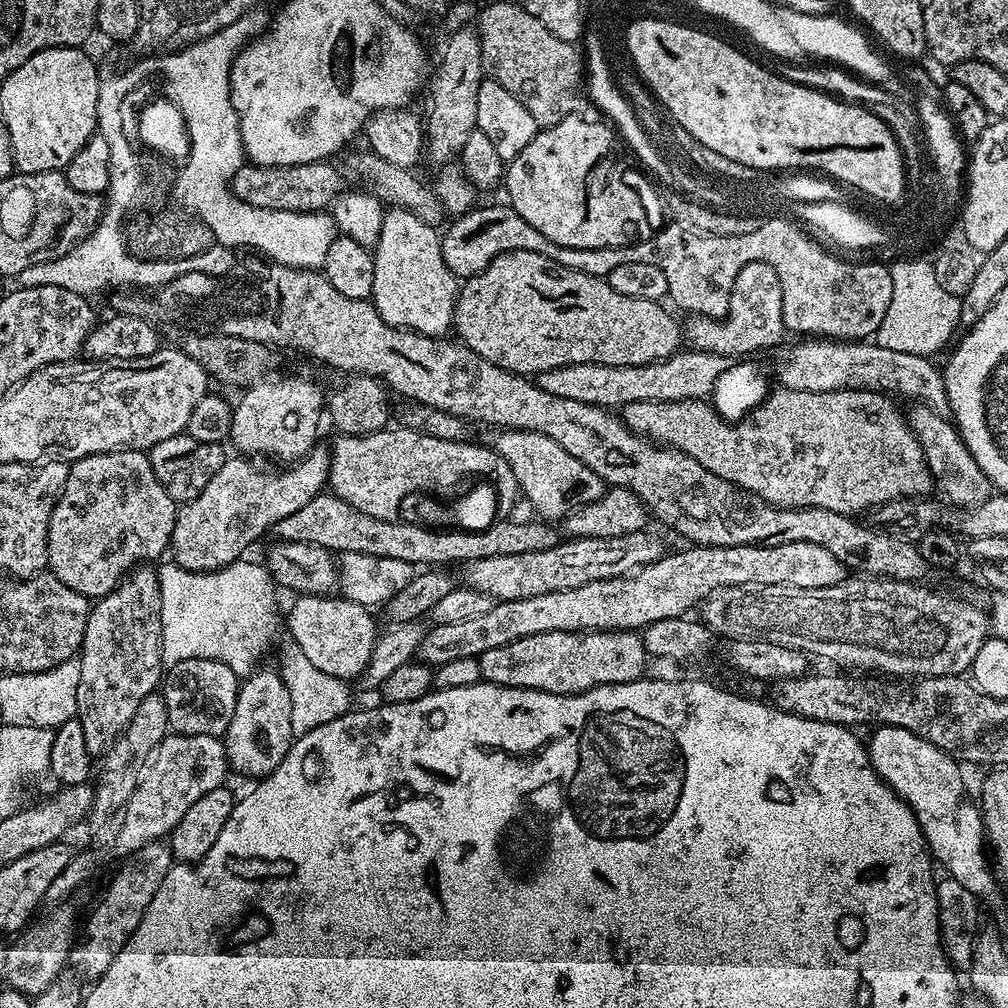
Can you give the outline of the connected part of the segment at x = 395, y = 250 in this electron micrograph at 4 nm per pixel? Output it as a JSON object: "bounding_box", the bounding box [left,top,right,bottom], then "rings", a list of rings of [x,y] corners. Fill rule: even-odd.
{"bounding_box":[370,207,458,338],"rings":[[[393,207],[385,211],[381,236],[374,247],[374,290],[370,302],[387,324],[395,328],[407,328],[424,336],[444,338],[453,327],[452,316],[456,312],[458,278],[446,266],[440,245],[441,233],[435,227],[420,221],[412,212]]]}

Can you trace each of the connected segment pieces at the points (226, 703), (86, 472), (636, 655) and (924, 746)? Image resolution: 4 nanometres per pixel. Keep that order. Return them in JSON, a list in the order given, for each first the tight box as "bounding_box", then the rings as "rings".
[{"bounding_box":[162,658,241,737],"rings":[[[190,658],[171,665],[162,680],[169,729],[181,736],[223,737],[230,718],[234,718],[241,683],[241,677],[236,676],[230,666],[217,660]]]},{"bounding_box":[48,448,177,598],"rings":[[[122,448],[119,452],[90,454],[81,460],[71,461],[68,464],[68,477],[64,483],[64,489],[61,490],[60,496],[56,500],[56,505],[50,514],[50,522],[48,523],[48,568],[50,569],[51,575],[56,576],[62,582],[66,582],[66,586],[70,586],[70,590],[74,590],[78,594],[89,598],[99,598],[110,594],[119,586],[120,581],[141,562],[159,561],[161,559],[159,556],[163,552],[165,555],[169,551],[174,522],[176,521],[177,507],[176,501],[170,498],[170,494],[166,494],[166,490],[162,490],[162,482],[158,482],[158,478],[154,474],[152,463],[148,461],[147,451],[137,450],[135,448]]]},{"bounding_box":[478,631,650,696],"rings":[[[639,631],[631,632],[547,632],[546,634],[530,634],[526,638],[518,638],[514,642],[506,642],[506,646],[494,646],[494,650],[486,650],[486,654],[478,657],[480,661],[481,681],[506,686],[507,688],[529,688],[539,692],[549,692],[559,696],[573,696],[598,686],[607,684],[625,684],[631,680],[639,680],[645,675],[644,663],[650,660],[644,648],[644,637]]]},{"bounding_box":[867,726,1001,908],"rings":[[[880,726],[875,729],[872,737],[867,737],[868,763],[910,806],[910,810],[918,818],[918,826],[924,835],[924,843],[935,863],[945,868],[947,875],[954,882],[966,886],[970,894],[974,894],[977,901],[996,908],[1000,904],[1001,885],[996,879],[996,873],[990,863],[989,853],[986,851],[986,837],[984,834],[984,817],[975,799],[968,797],[968,788],[964,785],[964,776],[960,773],[961,765],[953,756],[948,756],[938,746],[926,742],[918,734],[905,728],[889,728]]]}]

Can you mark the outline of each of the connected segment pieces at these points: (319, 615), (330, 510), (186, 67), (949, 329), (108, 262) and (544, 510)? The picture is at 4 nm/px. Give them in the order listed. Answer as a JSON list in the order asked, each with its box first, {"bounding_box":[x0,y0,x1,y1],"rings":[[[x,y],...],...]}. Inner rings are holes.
[{"bounding_box":[288,595,378,682],"rings":[[[297,595],[296,600],[292,604],[292,609],[288,612],[288,632],[291,643],[298,646],[298,650],[302,650],[302,654],[306,654],[306,658],[310,658],[313,666],[318,666],[318,670],[325,671],[334,678],[345,682],[352,682],[352,679],[363,677],[366,666],[372,657],[372,651],[376,645],[376,637],[378,635],[378,627],[376,628],[376,620],[371,616],[369,609],[365,605],[354,602],[353,600],[345,600],[337,598],[335,595],[327,596],[301,596]]]},{"bounding_box":[274,494,558,566],"rings":[[[321,494],[310,498],[302,510],[282,518],[274,532],[281,540],[306,542],[319,548],[327,548],[333,554],[349,552],[350,554],[370,554],[377,558],[402,558],[414,566],[463,566],[469,560],[498,558],[502,554],[530,554],[534,550],[550,550],[558,542],[555,527],[532,520],[503,520],[497,518],[488,529],[468,532],[457,526],[427,527],[419,522],[409,522],[404,518],[379,520],[354,510],[350,502],[331,494]]]},{"bounding_box":[162,10,338,270],"rings":[[[249,10],[243,16],[239,16],[230,26],[226,26],[206,38],[196,40],[194,43],[173,51],[171,54],[164,54],[164,76],[162,80],[163,83],[168,83],[167,99],[171,100],[176,108],[184,108],[184,113],[188,115],[188,121],[192,124],[192,144],[194,147],[192,164],[188,166],[187,175],[190,186],[192,184],[193,190],[196,191],[194,201],[199,207],[200,213],[203,213],[207,219],[208,224],[215,229],[216,233],[222,234],[223,240],[230,242],[258,238],[262,242],[266,242],[266,246],[271,246],[273,242],[289,244],[294,250],[299,250],[302,253],[301,256],[294,256],[295,260],[304,260],[304,268],[316,270],[326,262],[326,250],[330,250],[330,242],[334,242],[334,238],[338,234],[335,222],[327,211],[305,212],[304,220],[300,224],[275,224],[275,222],[270,222],[266,210],[255,208],[236,199],[230,187],[232,175],[246,163],[238,114],[228,96],[228,79],[232,69],[232,60],[236,57],[236,53],[248,43],[250,37],[265,31],[265,22],[266,16],[264,20],[260,10]],[[260,228],[265,228],[262,235],[260,235]]]},{"bounding_box":[874,258,962,357],"rings":[[[901,258],[891,263],[891,300],[874,342],[886,350],[931,357],[953,339],[952,334],[960,324],[962,298],[944,290],[931,263],[922,259]]]},{"bounding_box":[16,211,144,296],"rings":[[[104,211],[98,227],[83,242],[76,244],[62,258],[27,267],[19,273],[16,280],[23,288],[62,286],[72,293],[91,296],[90,294],[106,288],[136,288],[140,280],[144,280],[144,268],[135,260],[128,260],[120,244],[112,244],[112,216]]]},{"bounding_box":[490,428,606,522],"rings":[[[510,428],[495,433],[496,437],[490,440],[491,447],[500,453],[502,458],[514,470],[516,487],[526,499],[532,503],[537,517],[548,522],[556,522],[568,515],[570,509],[579,508],[582,504],[589,504],[602,498],[606,491],[604,481],[590,470],[574,454],[562,450],[554,438],[541,432],[527,432]],[[557,519],[557,520],[556,520]],[[556,520],[556,521],[552,521]]]}]

